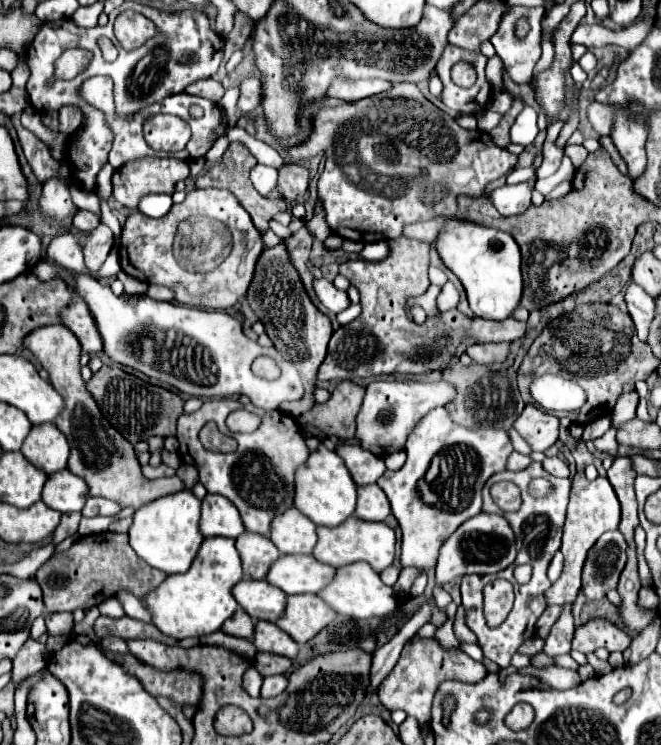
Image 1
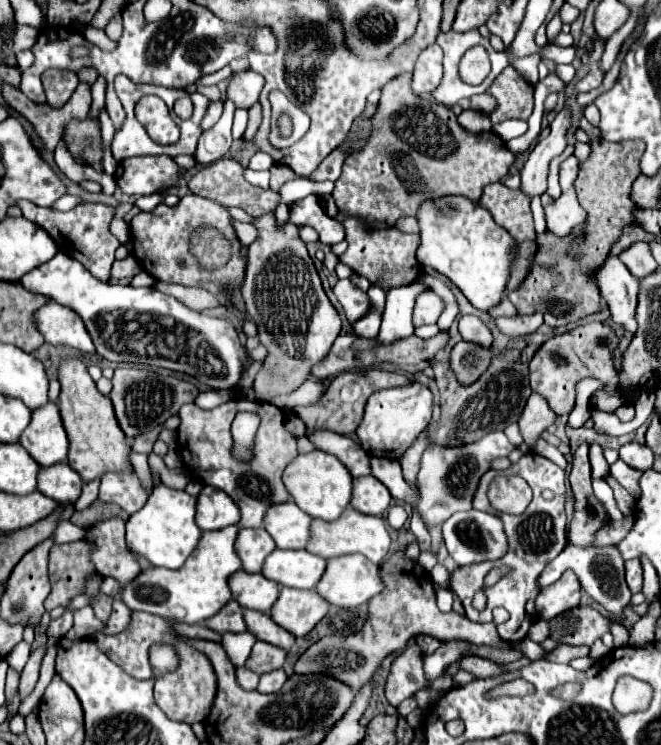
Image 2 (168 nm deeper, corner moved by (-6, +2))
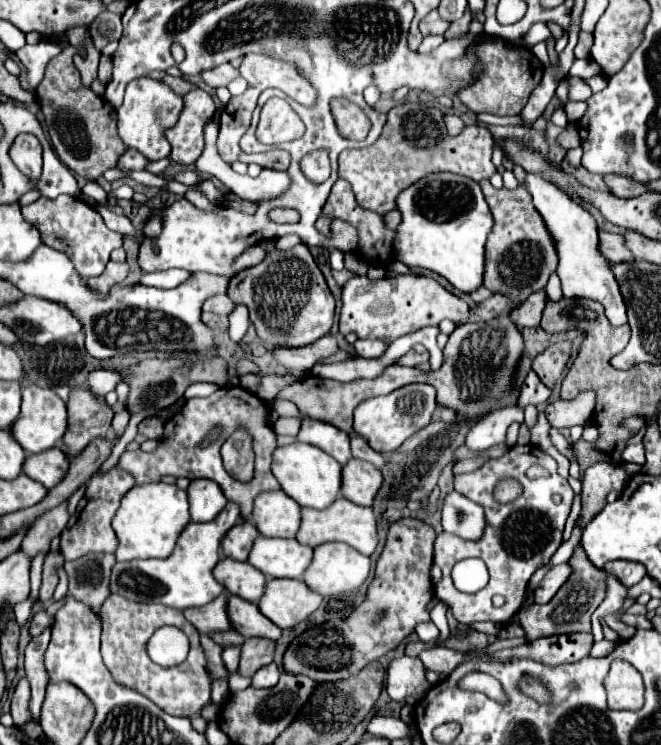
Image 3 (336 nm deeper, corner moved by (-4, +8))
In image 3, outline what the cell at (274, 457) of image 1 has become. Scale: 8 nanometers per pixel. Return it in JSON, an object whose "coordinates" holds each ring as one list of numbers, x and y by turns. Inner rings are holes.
{"coordinates":[[221,387,205,399,187,399,185,405,165,421,165,431,155,451,151,453,125,451,119,463,125,471,129,471,135,477,137,485,159,481,163,475,175,475,175,477,187,477,187,479,211,479,223,489,229,501,237,501,241,505,241,517,245,519,253,511,253,499,257,493,279,489,279,483,271,473,271,455,275,447,277,447,275,431,267,423,267,403,241,387],[217,425,223,427,221,441,225,439,225,435,231,435,237,429,245,429,253,437,255,479,251,483,239,483,223,469,221,455,219,455,221,441,215,441,209,447,199,447,203,437]]}

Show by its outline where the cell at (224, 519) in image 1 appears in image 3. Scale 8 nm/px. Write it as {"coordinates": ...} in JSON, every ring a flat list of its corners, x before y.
{"coordinates":[[193,479,189,489,189,507,191,507,191,521,203,523,215,519,221,509,227,505,221,487,209,479]]}

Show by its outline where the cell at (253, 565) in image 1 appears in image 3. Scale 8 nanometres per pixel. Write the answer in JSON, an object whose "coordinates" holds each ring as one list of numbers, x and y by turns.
{"coordinates":[[237,521,237,525,231,527,229,533,225,533,225,537,221,541,223,555,231,557,235,561,247,561,257,535,259,535,259,531,251,521]]}

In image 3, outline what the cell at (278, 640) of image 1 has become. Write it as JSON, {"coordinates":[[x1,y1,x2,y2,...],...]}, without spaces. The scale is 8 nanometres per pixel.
{"coordinates":[[229,595,227,613,231,629,241,633,243,637,265,637,273,641,281,637,281,629,273,621,269,621,251,601,245,601,237,595]]}

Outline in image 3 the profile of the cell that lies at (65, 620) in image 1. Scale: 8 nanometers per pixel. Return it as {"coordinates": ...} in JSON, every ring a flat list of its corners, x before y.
{"coordinates":[[21,679,15,687,13,699,11,699,11,715,15,725,23,725,27,721,31,721,31,713,29,713,29,699,31,699,31,689,29,689,29,681]]}

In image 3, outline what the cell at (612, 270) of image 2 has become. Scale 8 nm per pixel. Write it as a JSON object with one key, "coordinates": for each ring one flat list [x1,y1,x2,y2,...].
{"coordinates":[[527,175,525,189,531,193,535,209,545,219,545,225,557,243,557,253,559,253,557,275,561,279,563,297,567,297,567,299,579,297,579,299,599,301,605,307,605,315,611,321,611,325,615,325,615,327,625,325,627,323,625,303,619,293,619,285,609,269,611,263,607,259,603,259,599,253,597,223,595,223,593,215,585,209,585,205,573,201,567,193,563,193,559,187,547,183,539,175]]}

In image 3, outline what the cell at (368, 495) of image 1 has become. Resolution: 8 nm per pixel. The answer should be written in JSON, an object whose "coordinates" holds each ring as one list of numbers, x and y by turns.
{"coordinates":[[351,459,341,473,341,493,345,499,353,501,355,505,371,505,373,497,377,495,383,479,381,471,375,465,369,465,361,459]]}

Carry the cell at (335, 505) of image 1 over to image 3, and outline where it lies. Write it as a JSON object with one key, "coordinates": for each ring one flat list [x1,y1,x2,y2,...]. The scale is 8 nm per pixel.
{"coordinates":[[295,441,285,447,277,447,273,453,273,465,271,471,275,479,279,481,281,489,295,499,301,507,313,507,313,509,327,509,337,497,341,489,341,465,321,451,319,447,313,447,309,443]]}

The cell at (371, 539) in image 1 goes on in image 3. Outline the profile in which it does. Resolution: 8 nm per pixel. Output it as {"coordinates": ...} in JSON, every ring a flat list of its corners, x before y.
{"coordinates":[[339,497,333,505,329,505,329,509,309,509,305,507,301,511,301,527,297,531,297,541,309,547,317,547,321,543,327,541,343,541,347,545,351,545,353,549,361,551,363,555,371,555,377,547,377,523,375,523,375,515,371,507,359,507,351,501,347,501,345,497]]}

